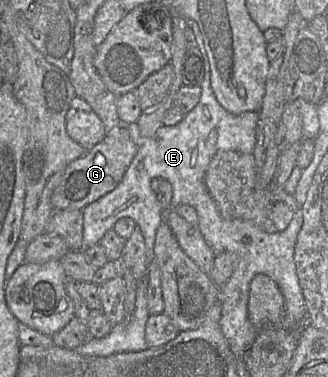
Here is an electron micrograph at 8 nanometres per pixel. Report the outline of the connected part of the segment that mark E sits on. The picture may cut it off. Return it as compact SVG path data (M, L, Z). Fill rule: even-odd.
M192 19L186 20L186 25L193 30L203 58L204 77L201 83L200 100L178 124L174 126L163 124L152 137L140 139L137 153L118 186L82 209L83 249L99 244L104 234L113 229L119 219L131 218L144 237L149 267L149 263L155 260L153 249L156 231L165 221L157 193L151 188L151 181L153 179L167 180L173 189L170 210L176 210L180 205L190 205L195 208L199 230L215 255L233 252L238 256L235 270L227 283L220 287L222 305L220 327L235 359L244 359L257 335L256 328L248 318L250 282L255 275L269 276L282 292L285 313L280 325L284 329L299 335L308 325L307 307L294 262L296 240L303 225L303 213L300 206L285 230L270 234L261 230L252 221L225 218L219 212L204 181L209 163L219 151L253 154L259 114L251 111L235 115L220 105L211 88L210 62L199 26Z

